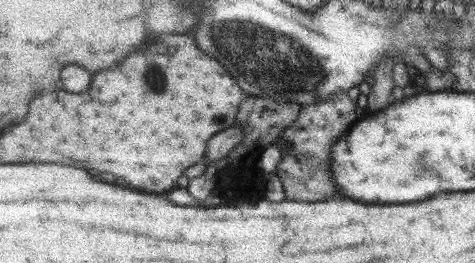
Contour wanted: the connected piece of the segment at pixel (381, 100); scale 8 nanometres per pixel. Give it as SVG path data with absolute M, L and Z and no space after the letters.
M387 58L379 70L373 72L373 78L375 78L375 84L370 88L370 96L368 96L368 105L361 112L364 115L371 115L383 110L388 107L393 102L391 102L391 94L393 94L393 84L392 72L393 70L393 60Z

